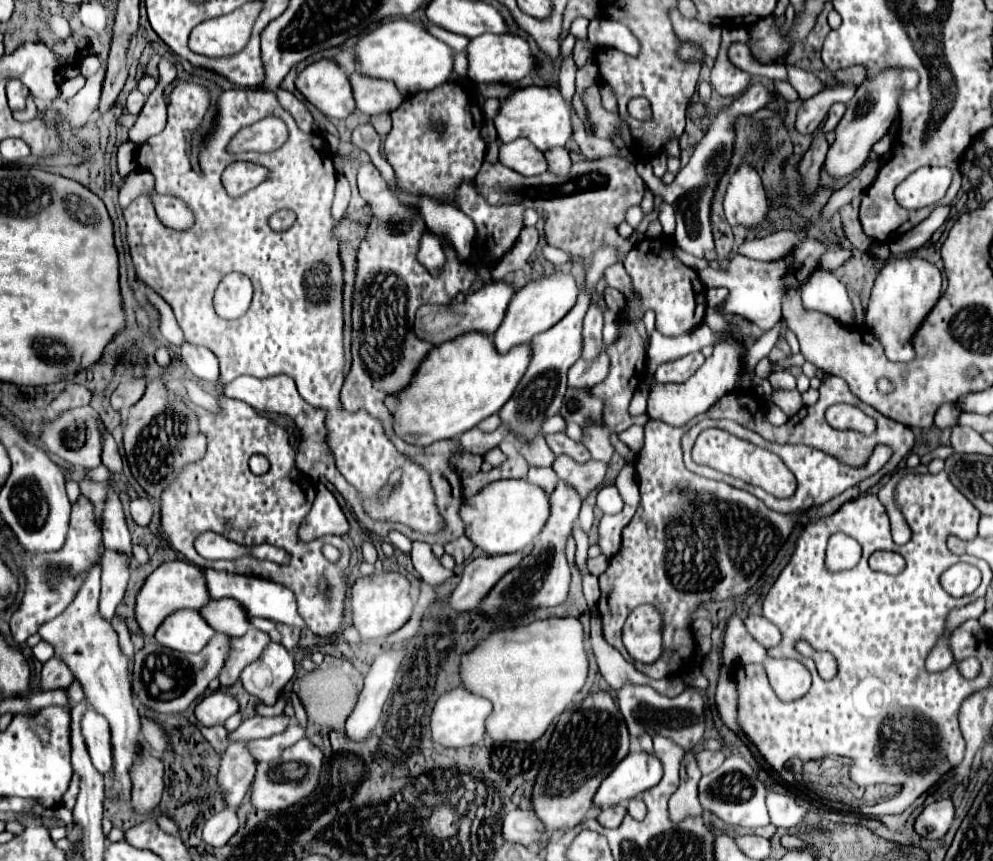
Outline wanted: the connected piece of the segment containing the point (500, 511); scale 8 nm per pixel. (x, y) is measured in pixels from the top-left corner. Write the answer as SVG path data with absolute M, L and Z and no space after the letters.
M497 480L461 504L465 536L485 554L513 554L533 544L549 518L549 496L527 480Z

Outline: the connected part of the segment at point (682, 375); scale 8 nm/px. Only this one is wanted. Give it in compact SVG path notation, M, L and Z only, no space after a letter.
M691 352L679 360L665 362L657 368L657 382L685 382L695 374L695 370L705 362L705 356L701 352Z

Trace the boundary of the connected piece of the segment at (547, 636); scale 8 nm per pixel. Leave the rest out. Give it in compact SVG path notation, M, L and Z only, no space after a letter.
M545 618L545 620L535 620L527 626L515 626L509 630L497 630L493 634L489 634L485 640L481 640L481 644L477 644L473 648L473 652L467 652L467 656L461 656L461 680L463 686L469 688L469 692L489 698L493 704L493 712L489 714L489 720L485 720L485 732L493 738L493 740L509 740L509 742L535 742L537 738L541 738L545 734L545 730L549 728L549 724L571 704L571 696L575 696L587 678L587 668L589 668L589 660L583 648L583 626L577 618Z

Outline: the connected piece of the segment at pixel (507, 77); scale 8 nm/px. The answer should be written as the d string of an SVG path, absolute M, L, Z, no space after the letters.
M485 34L469 40L467 46L467 76L473 84L513 84L533 72L533 56L527 40L511 34Z

